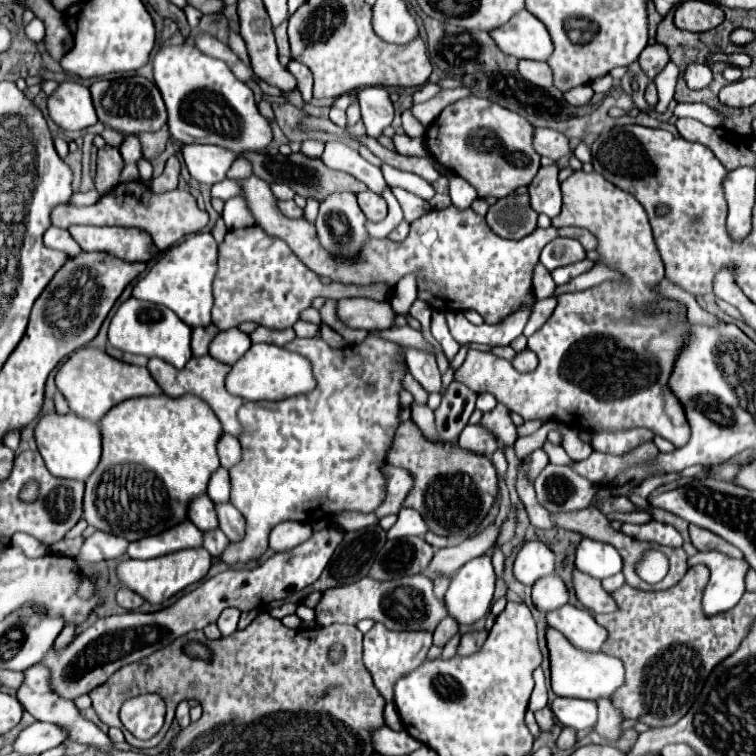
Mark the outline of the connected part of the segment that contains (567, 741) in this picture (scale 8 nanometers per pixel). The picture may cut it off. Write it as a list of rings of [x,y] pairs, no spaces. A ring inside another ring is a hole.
[[[564,726],[556,744],[558,744],[558,748],[572,748],[576,744],[576,740],[578,740],[576,738],[576,730],[570,728],[570,726]]]

